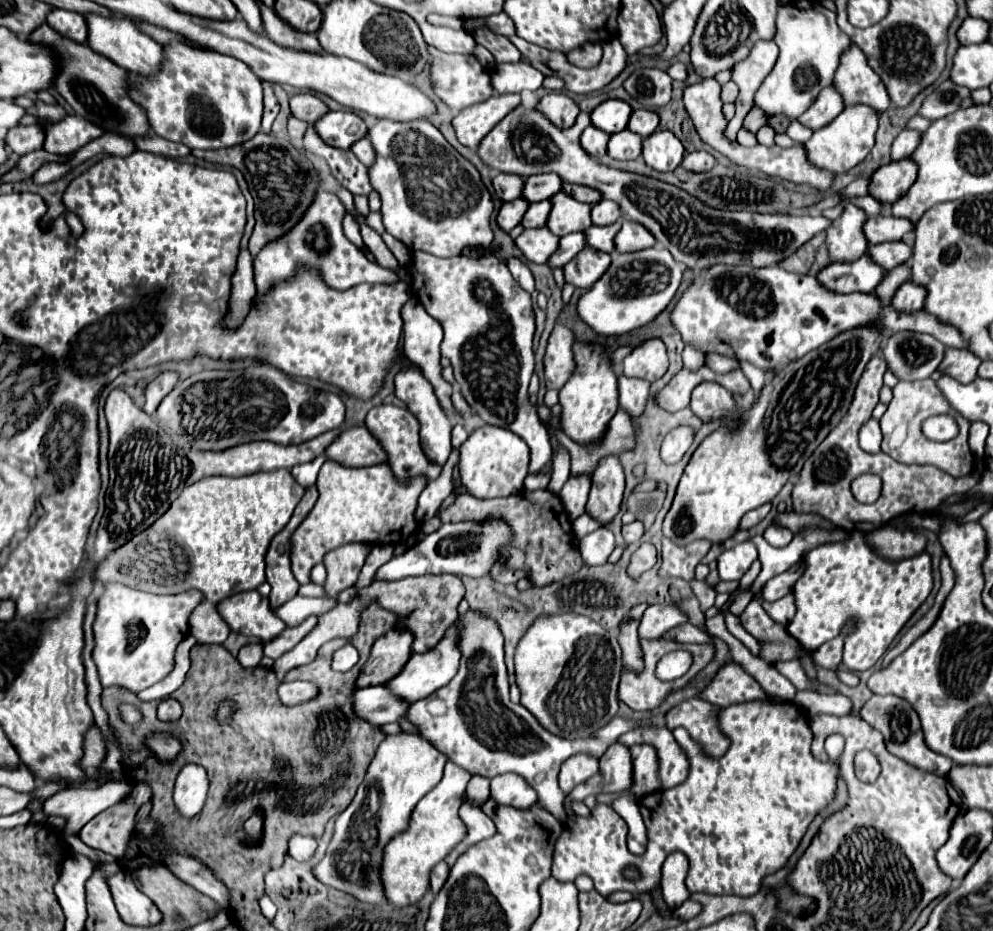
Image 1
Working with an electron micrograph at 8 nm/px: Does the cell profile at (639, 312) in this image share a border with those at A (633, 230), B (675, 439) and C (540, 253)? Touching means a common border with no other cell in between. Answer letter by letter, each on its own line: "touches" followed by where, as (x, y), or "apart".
A: touches (635, 250)
B: apart
C: apart

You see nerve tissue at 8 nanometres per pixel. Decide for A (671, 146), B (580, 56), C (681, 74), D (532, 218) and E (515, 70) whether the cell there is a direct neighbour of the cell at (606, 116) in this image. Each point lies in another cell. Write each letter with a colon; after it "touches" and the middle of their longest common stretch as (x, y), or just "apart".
A: apart
B: apart
C: apart
D: apart
E: apart

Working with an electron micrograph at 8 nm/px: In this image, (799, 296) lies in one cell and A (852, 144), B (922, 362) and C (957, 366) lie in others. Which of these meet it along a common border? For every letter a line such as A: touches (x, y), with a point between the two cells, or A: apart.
A: apart
B: touches (920, 331)
C: touches (956, 347)

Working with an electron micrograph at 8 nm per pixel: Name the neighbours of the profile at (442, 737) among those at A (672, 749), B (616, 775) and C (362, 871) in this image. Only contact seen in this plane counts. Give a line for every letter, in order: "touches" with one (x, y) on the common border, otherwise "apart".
A: touches (639, 728)
B: touches (564, 807)
C: touches (433, 746)

